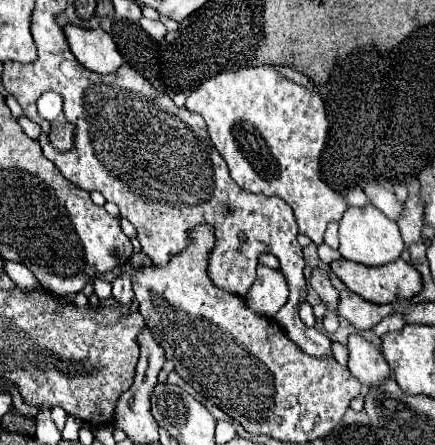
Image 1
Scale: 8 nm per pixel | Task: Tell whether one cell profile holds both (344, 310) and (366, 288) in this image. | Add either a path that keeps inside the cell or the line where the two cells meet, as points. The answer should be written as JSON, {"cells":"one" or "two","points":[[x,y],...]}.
{"cells":"two","points":[[348,289],[361,296],[363,300],[367,300],[367,302],[382,305],[393,303]]}

